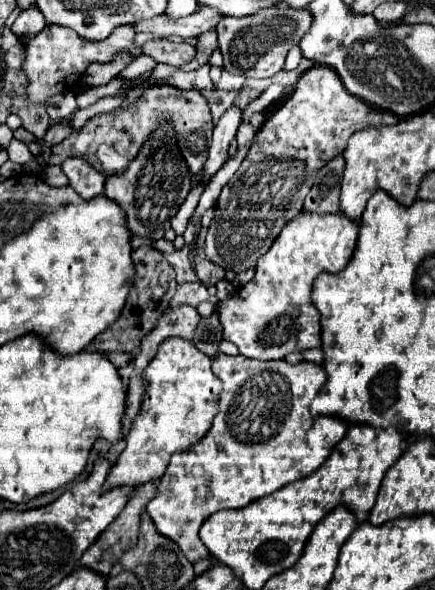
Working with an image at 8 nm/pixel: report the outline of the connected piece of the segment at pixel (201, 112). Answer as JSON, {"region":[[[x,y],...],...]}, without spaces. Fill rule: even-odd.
{"region":[[[166,86],[166,88],[152,88],[152,90],[144,92],[140,102],[134,108],[130,108],[130,110],[116,110],[116,112],[94,116],[92,120],[88,120],[84,124],[84,128],[80,128],[72,136],[68,136],[64,142],[56,144],[52,148],[52,158],[50,160],[60,164],[62,158],[82,156],[96,170],[100,170],[102,174],[124,172],[128,162],[138,154],[142,142],[156,128],[156,124],[158,124],[158,120],[162,116],[166,120],[174,122],[174,128],[176,128],[176,134],[178,134],[178,146],[182,150],[182,156],[188,162],[190,172],[192,174],[200,172],[202,166],[206,164],[206,154],[210,150],[210,134],[212,134],[212,128],[214,128],[208,102],[196,90],[176,92],[170,86]],[[90,152],[92,152],[92,156],[90,156]],[[116,160],[120,160],[120,162],[116,162]]]}

